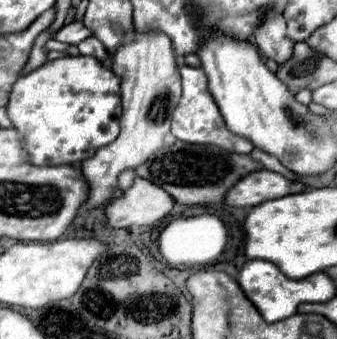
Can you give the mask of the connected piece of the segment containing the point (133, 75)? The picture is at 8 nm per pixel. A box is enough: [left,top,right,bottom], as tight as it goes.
[82,33,180,211]

